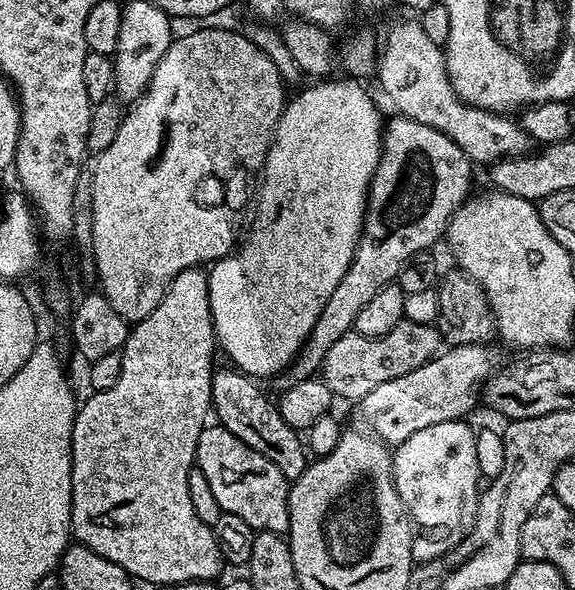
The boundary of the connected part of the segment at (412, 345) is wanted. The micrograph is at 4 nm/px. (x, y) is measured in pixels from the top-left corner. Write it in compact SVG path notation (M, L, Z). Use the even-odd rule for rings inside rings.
M403 320L395 324L395 328L387 332L387 336L378 338L368 338L352 329L340 336L339 340L332 345L331 350L327 352L323 367L323 381L338 399L358 400L374 391L379 384L414 372L425 362L436 357L442 346L441 331L433 324ZM423 334L427 334L425 342L423 342Z

